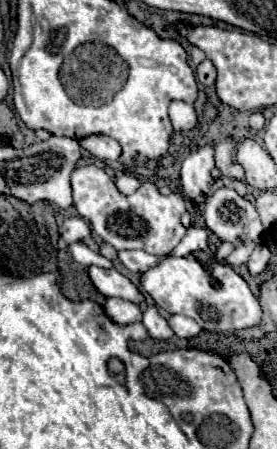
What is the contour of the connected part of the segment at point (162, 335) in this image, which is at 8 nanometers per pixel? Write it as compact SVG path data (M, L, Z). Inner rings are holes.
M156 305L147 307L143 311L143 325L147 327L147 331L149 331L149 335L153 339L169 339L169 337L173 337L173 329L171 329L167 317L159 313Z

